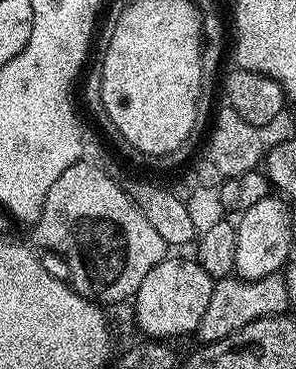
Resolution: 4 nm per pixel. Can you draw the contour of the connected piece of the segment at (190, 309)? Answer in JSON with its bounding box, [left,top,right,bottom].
[132,258,214,341]

